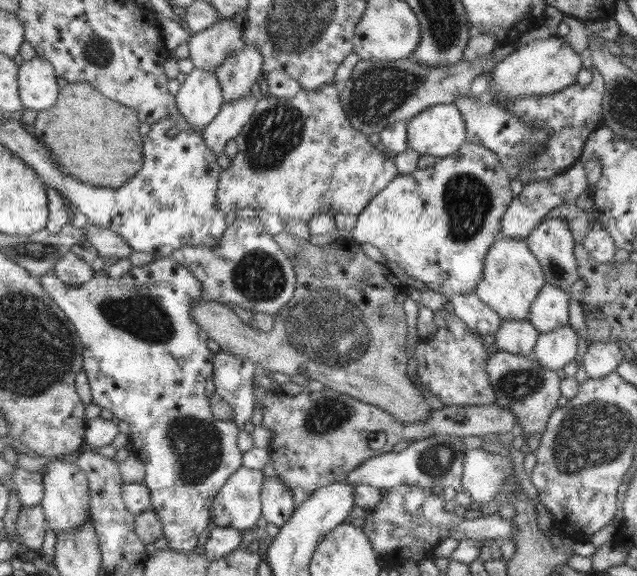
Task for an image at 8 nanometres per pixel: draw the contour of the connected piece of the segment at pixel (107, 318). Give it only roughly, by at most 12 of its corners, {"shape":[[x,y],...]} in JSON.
{"shape":[[172,256],[40,285],[132,427],[168,548],[242,467],[201,283]]}

